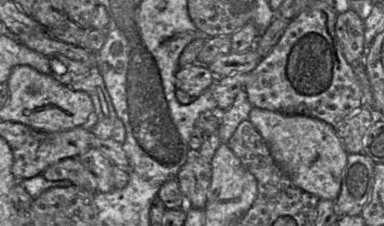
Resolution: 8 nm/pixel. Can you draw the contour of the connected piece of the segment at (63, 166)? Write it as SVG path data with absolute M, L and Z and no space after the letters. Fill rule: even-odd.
M77 157L66 158L48 167L42 174L49 181L69 180L73 185L97 193L92 174Z

